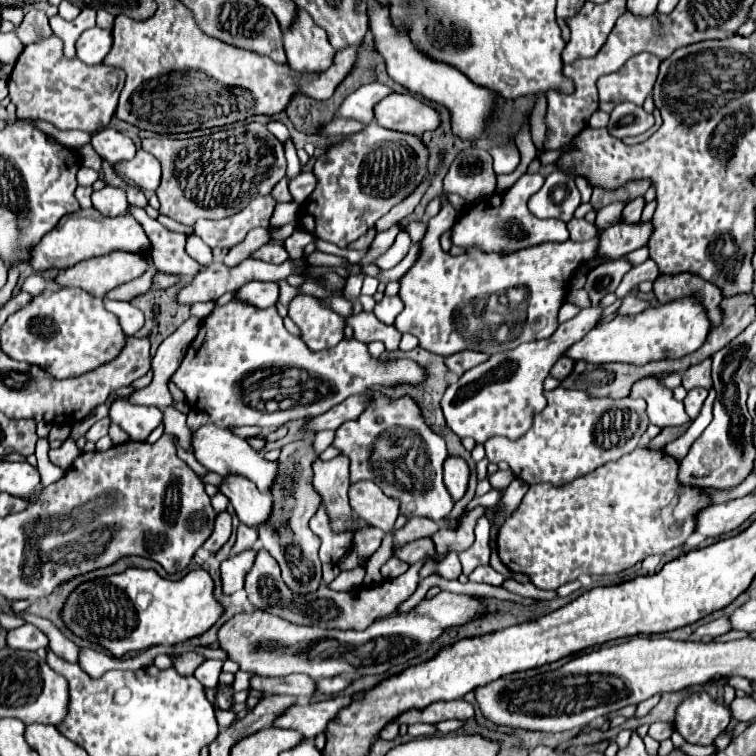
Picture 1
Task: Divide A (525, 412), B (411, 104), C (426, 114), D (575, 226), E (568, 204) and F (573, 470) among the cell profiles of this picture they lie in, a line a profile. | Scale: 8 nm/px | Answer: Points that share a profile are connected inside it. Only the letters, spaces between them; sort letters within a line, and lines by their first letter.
A
B C
D
E
F

